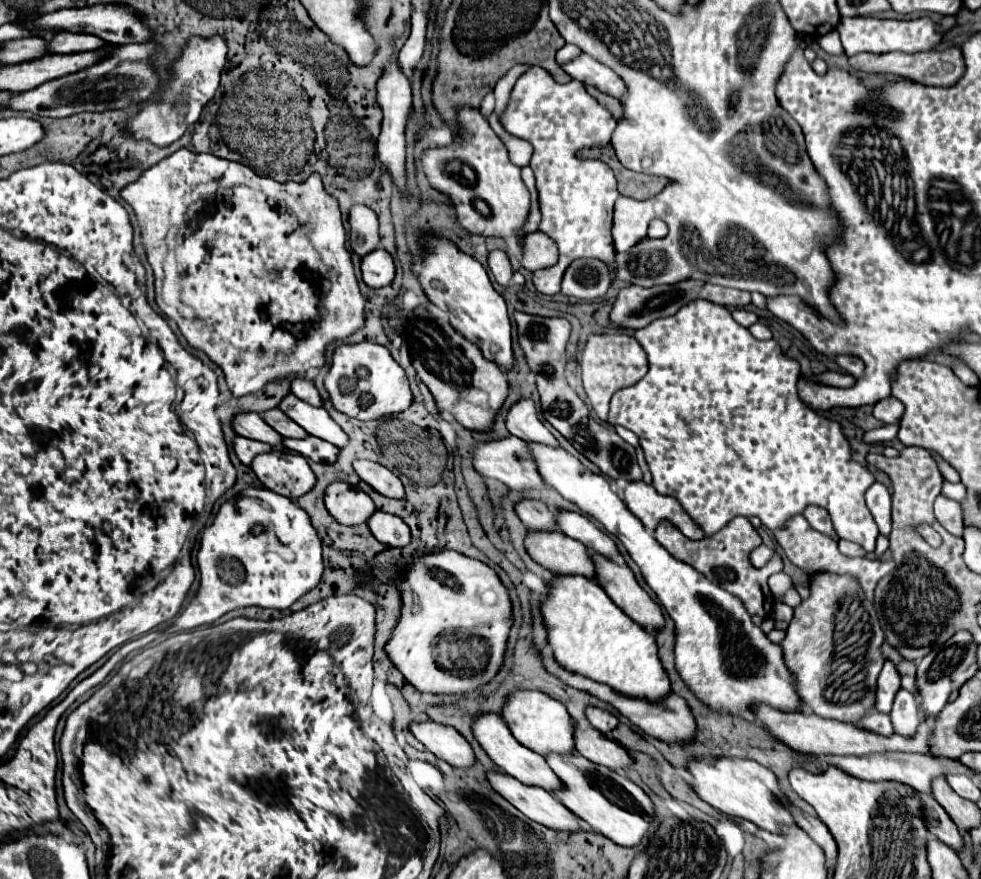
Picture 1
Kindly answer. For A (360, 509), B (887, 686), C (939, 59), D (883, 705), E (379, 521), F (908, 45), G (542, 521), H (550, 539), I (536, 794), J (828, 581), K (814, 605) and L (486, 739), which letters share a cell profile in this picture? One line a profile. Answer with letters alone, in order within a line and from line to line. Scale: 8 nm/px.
A
B D
C
E
F
G
H
I
J K
L

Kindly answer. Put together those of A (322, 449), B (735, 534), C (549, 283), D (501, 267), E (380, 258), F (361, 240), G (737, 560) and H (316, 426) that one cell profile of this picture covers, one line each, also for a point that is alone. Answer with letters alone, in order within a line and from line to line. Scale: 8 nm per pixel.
A
B G
C
D
E
F
H

